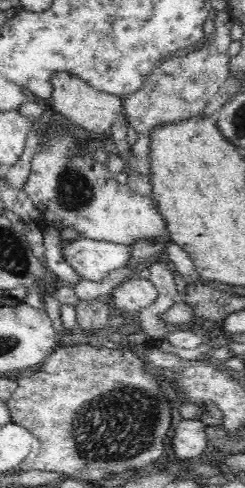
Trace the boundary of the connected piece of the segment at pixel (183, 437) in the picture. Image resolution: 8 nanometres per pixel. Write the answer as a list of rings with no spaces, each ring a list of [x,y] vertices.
[[[201,420],[180,421],[171,441],[171,447],[179,459],[199,459],[211,449],[205,427]]]

